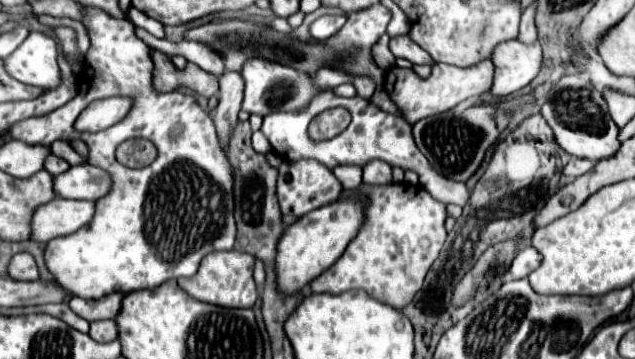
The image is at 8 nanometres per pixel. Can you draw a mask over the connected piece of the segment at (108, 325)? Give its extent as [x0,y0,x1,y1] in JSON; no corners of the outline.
[90,320,118,342]

